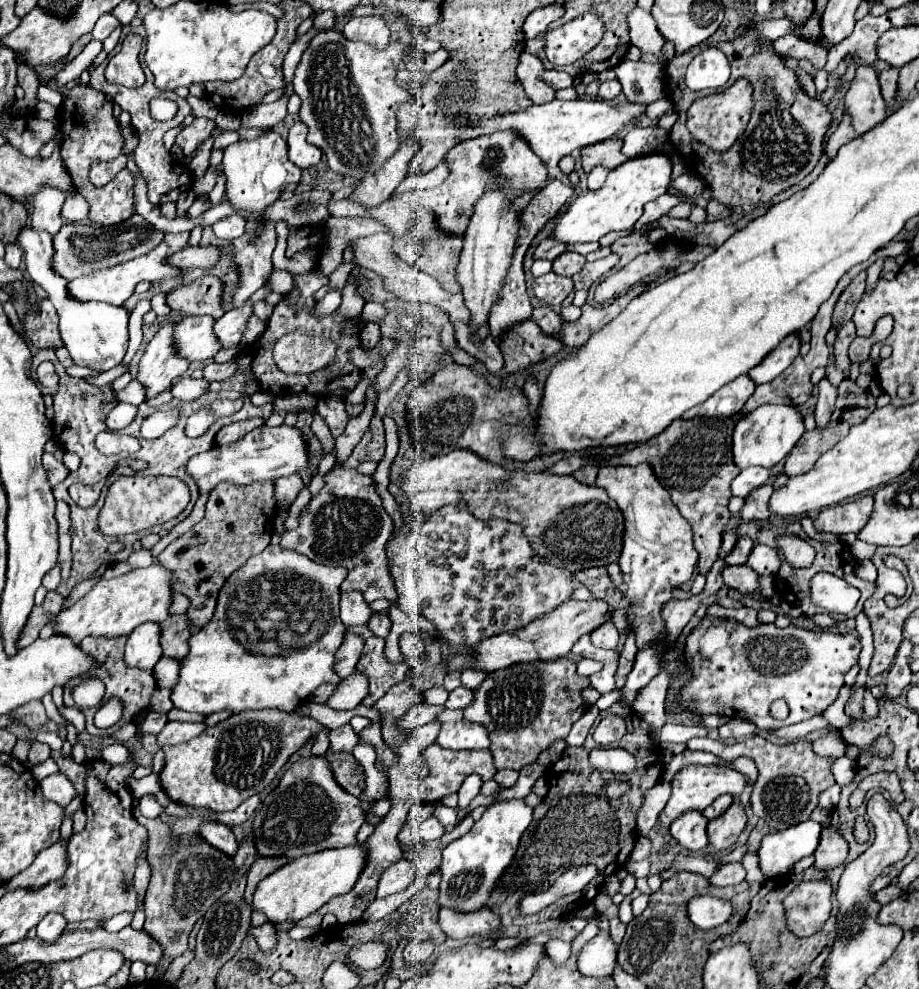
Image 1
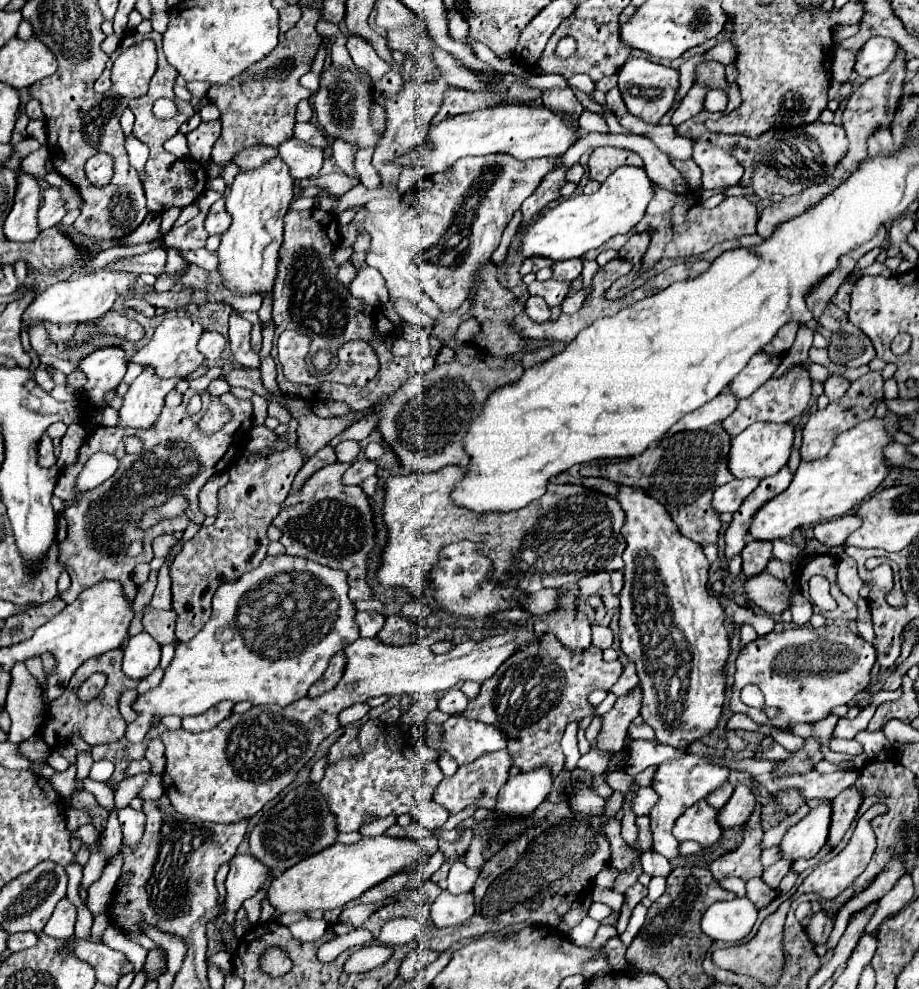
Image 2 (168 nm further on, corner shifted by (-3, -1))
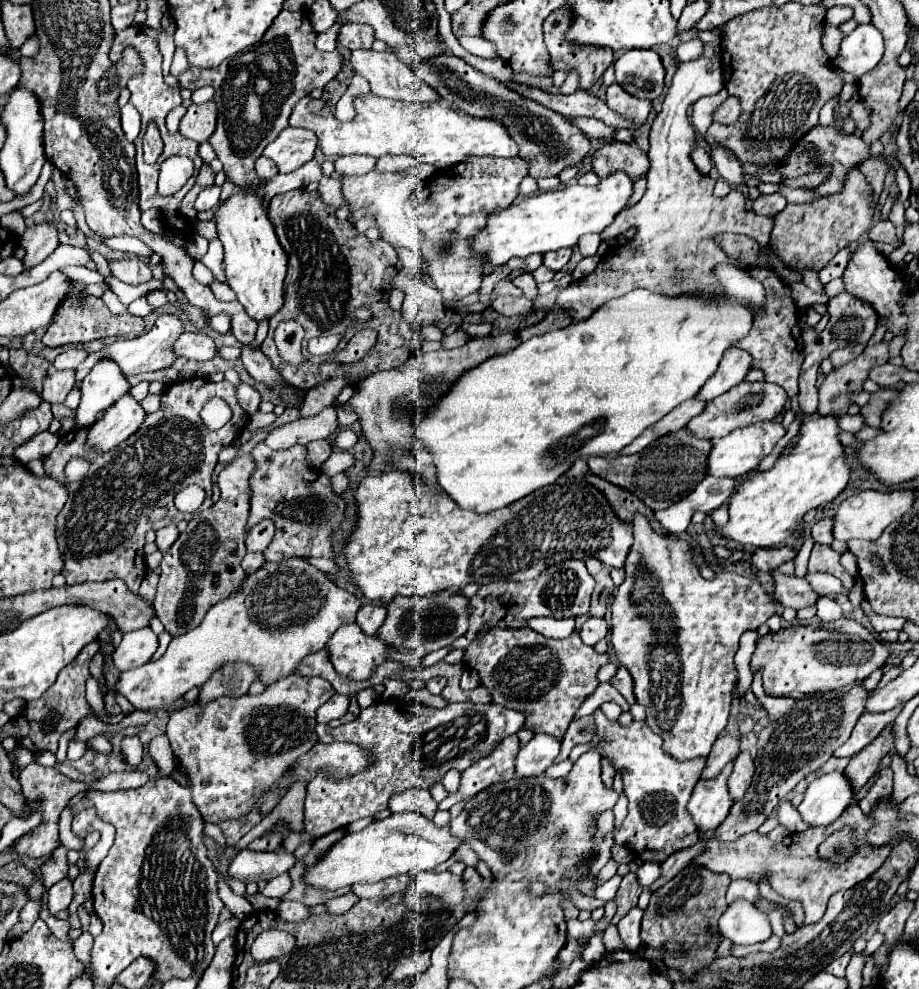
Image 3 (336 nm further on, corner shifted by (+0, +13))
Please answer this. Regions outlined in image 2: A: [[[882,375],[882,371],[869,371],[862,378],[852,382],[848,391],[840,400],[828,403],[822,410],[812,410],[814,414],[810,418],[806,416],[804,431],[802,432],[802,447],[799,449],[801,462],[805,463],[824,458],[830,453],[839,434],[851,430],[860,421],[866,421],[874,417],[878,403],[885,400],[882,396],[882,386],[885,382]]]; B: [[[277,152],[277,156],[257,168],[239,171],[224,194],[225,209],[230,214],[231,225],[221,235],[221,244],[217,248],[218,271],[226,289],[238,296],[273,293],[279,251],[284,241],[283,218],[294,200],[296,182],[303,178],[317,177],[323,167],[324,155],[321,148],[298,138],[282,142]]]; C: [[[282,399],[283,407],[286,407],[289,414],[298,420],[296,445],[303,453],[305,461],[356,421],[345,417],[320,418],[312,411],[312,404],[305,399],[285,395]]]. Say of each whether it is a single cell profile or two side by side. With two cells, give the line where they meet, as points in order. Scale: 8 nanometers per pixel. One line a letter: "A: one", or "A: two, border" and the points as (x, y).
A: one
B: two, border (277, 156), (286, 164), (289, 168), (290, 176), (296, 181)
C: one

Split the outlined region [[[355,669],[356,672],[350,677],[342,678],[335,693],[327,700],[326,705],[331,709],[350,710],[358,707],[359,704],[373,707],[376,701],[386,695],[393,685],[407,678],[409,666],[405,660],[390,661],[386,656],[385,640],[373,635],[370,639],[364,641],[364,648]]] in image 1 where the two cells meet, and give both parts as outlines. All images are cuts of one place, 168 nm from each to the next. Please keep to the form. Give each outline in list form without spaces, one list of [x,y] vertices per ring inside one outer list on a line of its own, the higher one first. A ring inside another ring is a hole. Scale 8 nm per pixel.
[[[373,635],[370,639],[364,641],[364,648],[355,669],[356,672],[363,674],[369,683],[369,691],[365,699],[363,699],[362,705],[373,707],[376,701],[379,701],[383,695],[386,695],[393,685],[407,678],[409,666],[405,660],[390,661],[386,656],[385,640]]]
[[[354,672],[350,677],[342,678],[326,705],[336,710],[355,709],[362,704],[368,691],[368,679],[363,674]]]

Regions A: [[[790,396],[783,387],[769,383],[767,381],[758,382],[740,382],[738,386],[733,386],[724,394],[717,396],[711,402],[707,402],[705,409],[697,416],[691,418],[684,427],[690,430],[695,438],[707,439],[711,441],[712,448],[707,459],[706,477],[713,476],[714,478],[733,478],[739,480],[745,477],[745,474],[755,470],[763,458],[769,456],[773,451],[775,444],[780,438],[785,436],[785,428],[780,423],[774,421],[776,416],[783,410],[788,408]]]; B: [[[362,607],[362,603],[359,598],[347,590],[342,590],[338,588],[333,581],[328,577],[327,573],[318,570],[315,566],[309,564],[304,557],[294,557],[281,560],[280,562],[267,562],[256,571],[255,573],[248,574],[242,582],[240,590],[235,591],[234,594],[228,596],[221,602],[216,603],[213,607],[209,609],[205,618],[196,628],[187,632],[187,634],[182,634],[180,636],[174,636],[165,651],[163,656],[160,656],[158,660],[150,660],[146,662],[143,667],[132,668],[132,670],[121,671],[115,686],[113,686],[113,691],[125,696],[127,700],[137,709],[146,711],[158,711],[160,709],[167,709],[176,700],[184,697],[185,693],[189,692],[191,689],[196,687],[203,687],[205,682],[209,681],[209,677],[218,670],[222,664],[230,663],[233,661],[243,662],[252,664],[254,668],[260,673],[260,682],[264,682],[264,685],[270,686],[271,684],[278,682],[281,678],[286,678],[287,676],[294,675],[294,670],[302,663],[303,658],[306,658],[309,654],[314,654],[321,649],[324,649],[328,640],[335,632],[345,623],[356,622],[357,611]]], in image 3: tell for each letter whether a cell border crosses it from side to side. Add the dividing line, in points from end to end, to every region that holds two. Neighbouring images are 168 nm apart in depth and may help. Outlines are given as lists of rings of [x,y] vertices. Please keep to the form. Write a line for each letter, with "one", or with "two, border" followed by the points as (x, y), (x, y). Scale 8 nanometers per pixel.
A: two, border (773, 421), (755, 421), (746, 426), (736, 428), (712, 443)
B: one

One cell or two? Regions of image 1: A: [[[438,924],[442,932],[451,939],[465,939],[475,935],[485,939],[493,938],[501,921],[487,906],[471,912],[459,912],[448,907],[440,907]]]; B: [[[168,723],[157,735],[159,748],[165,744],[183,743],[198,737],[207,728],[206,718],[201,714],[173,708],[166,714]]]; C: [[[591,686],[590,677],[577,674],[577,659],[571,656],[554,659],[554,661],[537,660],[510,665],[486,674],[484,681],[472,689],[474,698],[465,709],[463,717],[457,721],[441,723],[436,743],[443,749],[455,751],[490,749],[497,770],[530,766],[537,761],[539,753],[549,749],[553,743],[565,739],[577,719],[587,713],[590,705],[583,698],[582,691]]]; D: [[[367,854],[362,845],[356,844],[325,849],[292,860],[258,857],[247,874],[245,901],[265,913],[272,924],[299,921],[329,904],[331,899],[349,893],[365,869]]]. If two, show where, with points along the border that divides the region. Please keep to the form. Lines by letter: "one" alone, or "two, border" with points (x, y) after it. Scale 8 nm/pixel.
A: one
B: two, border (168, 721), (175, 719), (192, 722), (205, 721)
C: two, border (462, 718), (479, 722), (486, 729), (490, 740), (489, 747)
D: two, border (288, 862), (273, 870), (256, 885), (252, 895), (252, 904)

